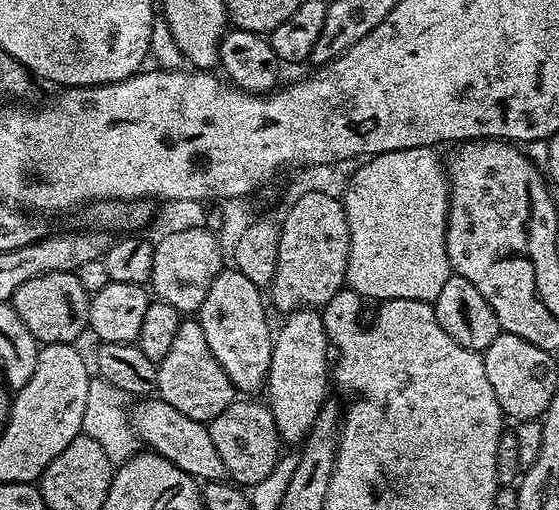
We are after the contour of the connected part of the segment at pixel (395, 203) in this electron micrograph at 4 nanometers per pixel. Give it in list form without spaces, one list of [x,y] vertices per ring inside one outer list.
[[[428,146],[419,148],[407,148],[396,150],[386,154],[374,154],[349,178],[349,187],[343,193],[345,211],[347,212],[347,224],[349,225],[349,263],[347,264],[348,289],[360,294],[366,300],[378,298],[378,303],[387,304],[391,300],[419,300],[420,302],[433,303],[439,296],[443,284],[447,284],[451,273],[447,260],[447,244],[445,243],[445,229],[447,228],[447,216],[449,215],[449,180],[443,169],[443,162],[437,159],[438,151]]]

